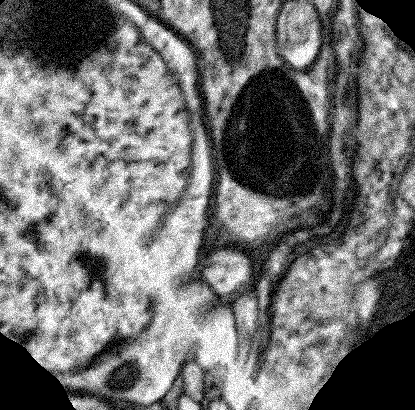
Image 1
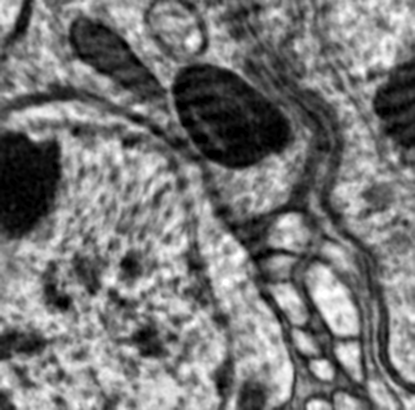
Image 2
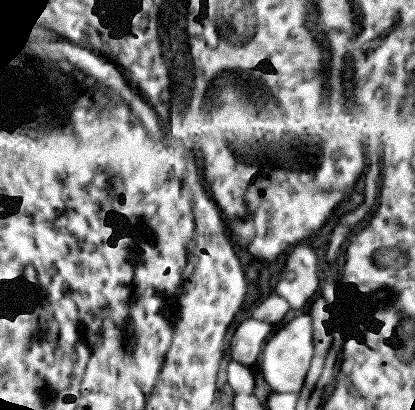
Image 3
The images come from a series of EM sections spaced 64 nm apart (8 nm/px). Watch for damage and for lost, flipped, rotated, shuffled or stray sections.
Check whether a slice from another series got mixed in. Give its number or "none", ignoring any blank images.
none

